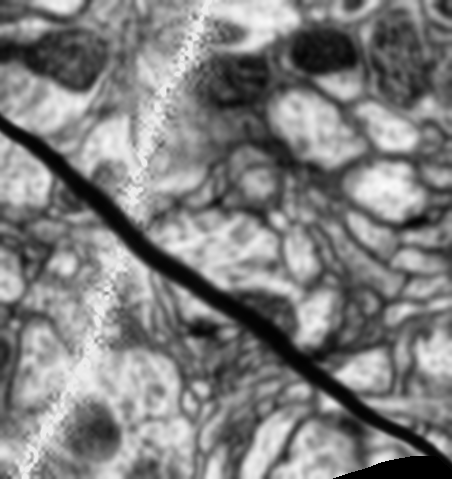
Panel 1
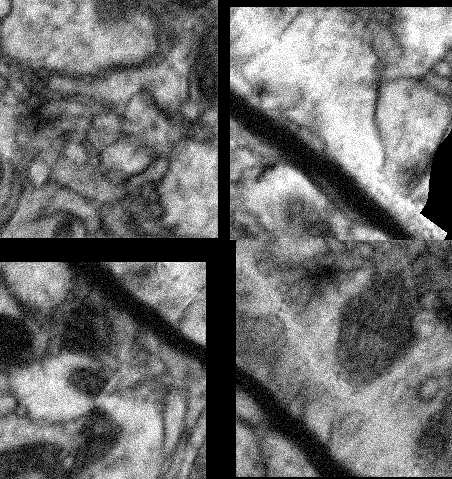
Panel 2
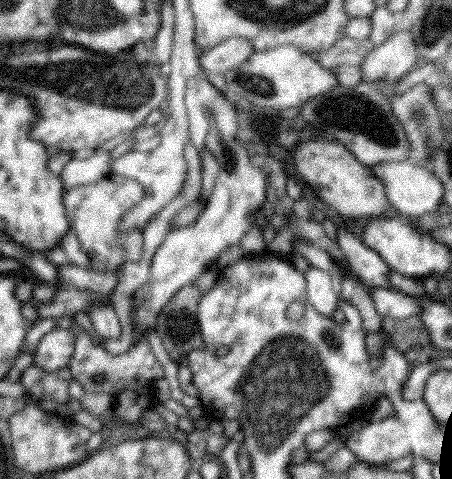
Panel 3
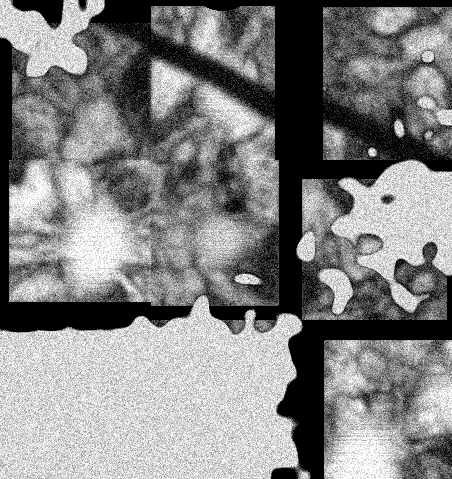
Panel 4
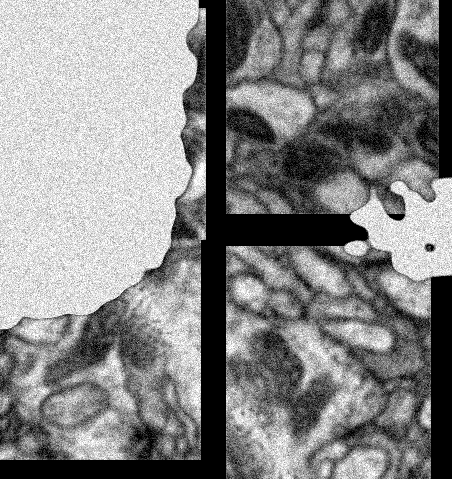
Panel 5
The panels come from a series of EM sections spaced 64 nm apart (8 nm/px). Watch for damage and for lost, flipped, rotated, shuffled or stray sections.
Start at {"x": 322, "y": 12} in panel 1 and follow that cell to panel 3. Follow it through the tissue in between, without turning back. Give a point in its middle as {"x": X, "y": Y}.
{"x": 348, "y": 75}

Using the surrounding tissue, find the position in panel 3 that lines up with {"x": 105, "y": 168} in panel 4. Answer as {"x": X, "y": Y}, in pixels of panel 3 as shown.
{"x": 234, "y": 84}

